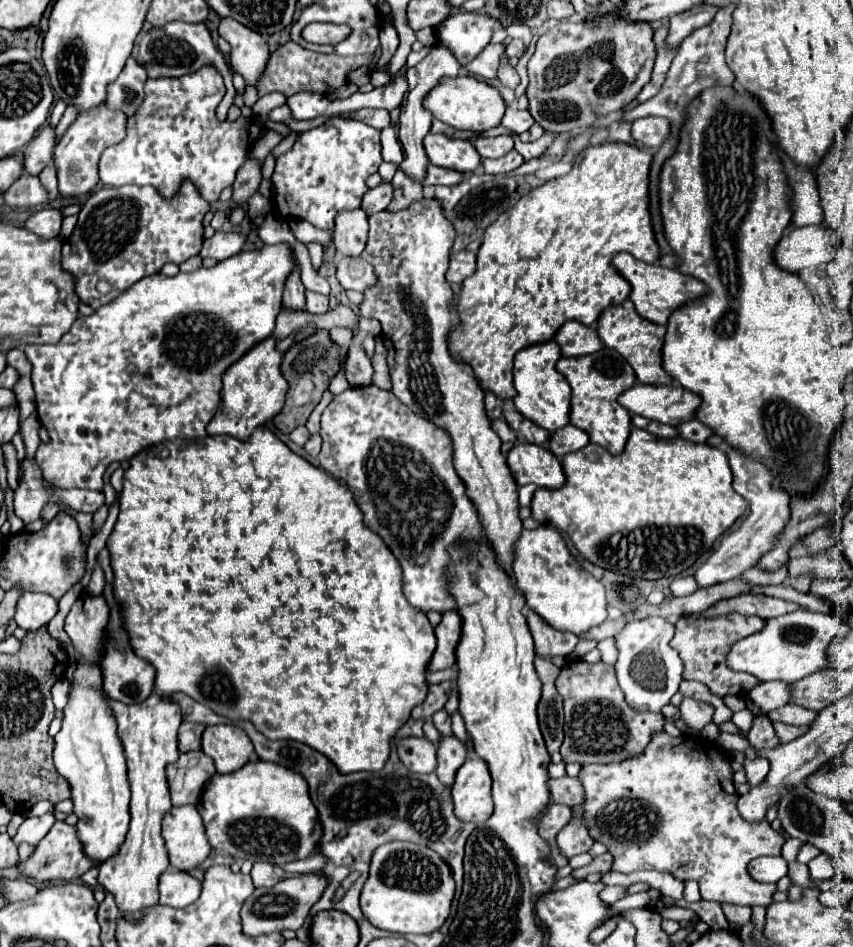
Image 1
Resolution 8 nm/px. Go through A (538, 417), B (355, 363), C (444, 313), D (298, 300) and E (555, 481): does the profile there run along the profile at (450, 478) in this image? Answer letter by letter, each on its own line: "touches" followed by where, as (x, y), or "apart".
A: apart
B: touches (361, 386)
C: touches (452, 456)
D: apart
E: apart

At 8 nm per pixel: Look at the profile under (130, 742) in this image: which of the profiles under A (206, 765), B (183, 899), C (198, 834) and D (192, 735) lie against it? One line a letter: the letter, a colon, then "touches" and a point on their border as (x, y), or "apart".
A: touches (167, 780)
B: touches (158, 885)
C: touches (163, 838)
D: touches (177, 738)

